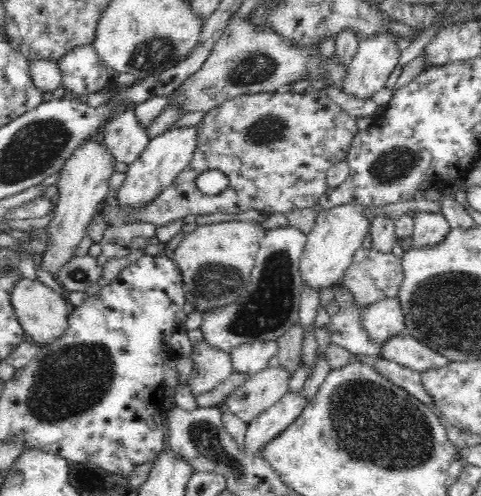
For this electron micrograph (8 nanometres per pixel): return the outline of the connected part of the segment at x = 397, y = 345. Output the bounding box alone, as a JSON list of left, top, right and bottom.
[381,334,449,372]

